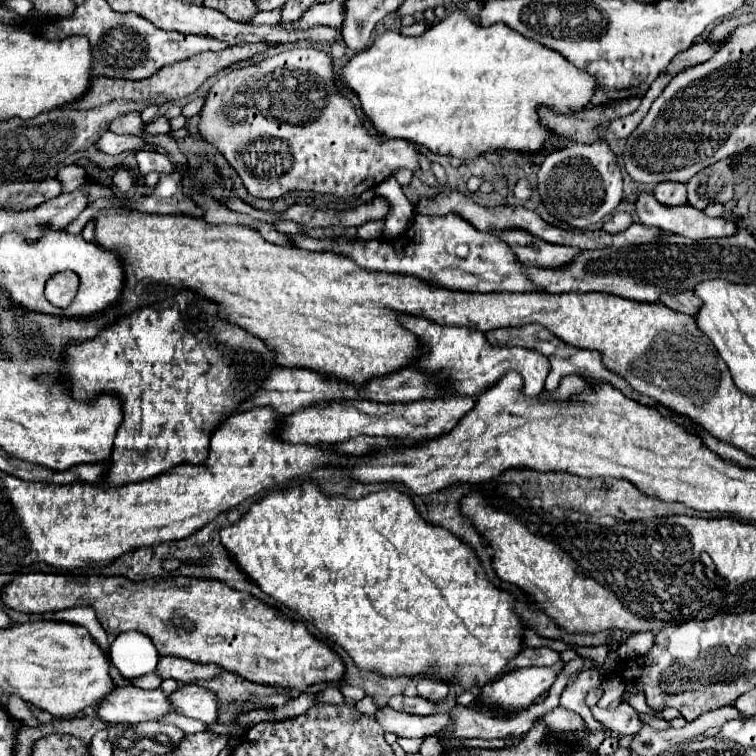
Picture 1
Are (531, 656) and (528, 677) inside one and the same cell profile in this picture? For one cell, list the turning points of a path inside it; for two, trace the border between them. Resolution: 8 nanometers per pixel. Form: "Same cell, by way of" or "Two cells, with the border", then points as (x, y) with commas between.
Two cells, with the border (509, 673), (520, 668), (553, 667), (561, 660)

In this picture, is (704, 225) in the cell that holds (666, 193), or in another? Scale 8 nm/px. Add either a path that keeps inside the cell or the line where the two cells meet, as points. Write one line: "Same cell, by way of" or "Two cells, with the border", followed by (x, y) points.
Two cells, with the border (653, 193), (654, 198), (656, 198), (656, 200), (658, 200), (660, 204), (664, 204), (664, 206), (683, 206), (684, 204), (687, 204)

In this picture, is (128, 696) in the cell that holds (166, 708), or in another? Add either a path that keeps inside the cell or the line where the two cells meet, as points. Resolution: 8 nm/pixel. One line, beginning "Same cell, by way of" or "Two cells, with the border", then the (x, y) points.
Same cell, by way of (137, 700)

